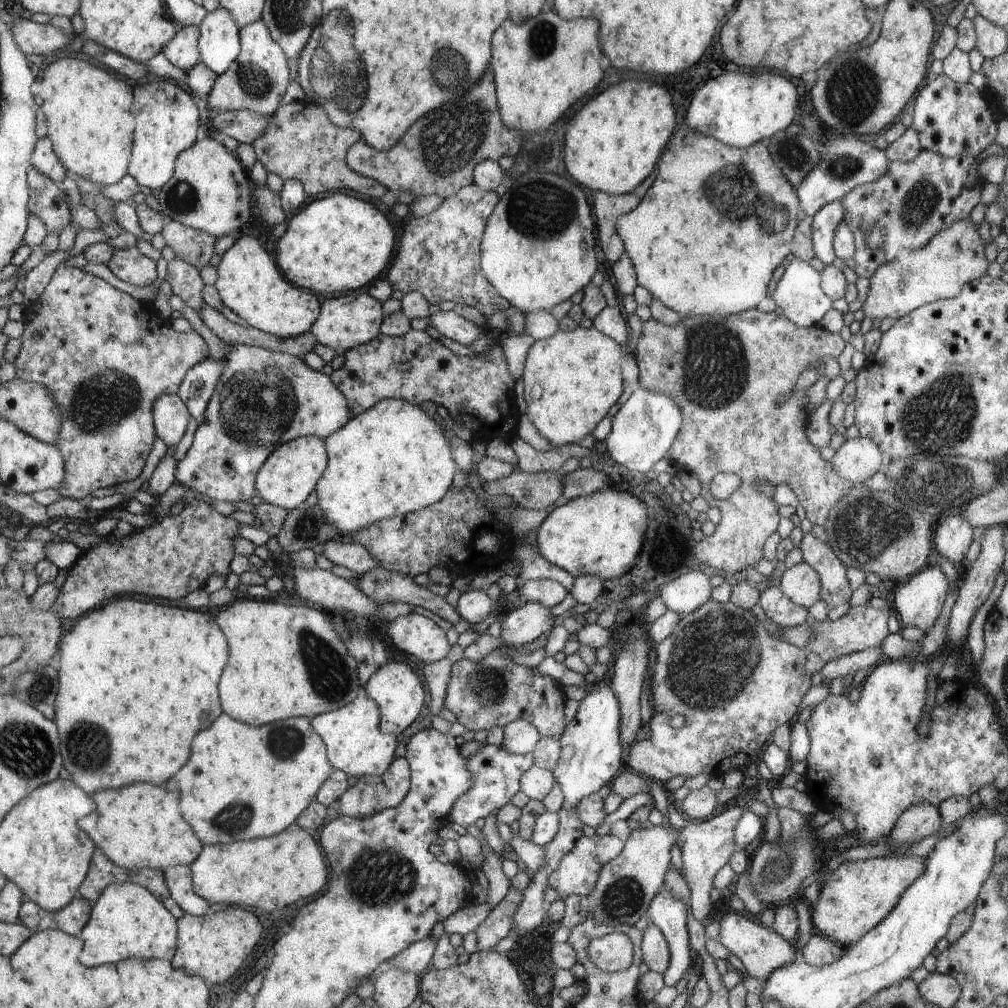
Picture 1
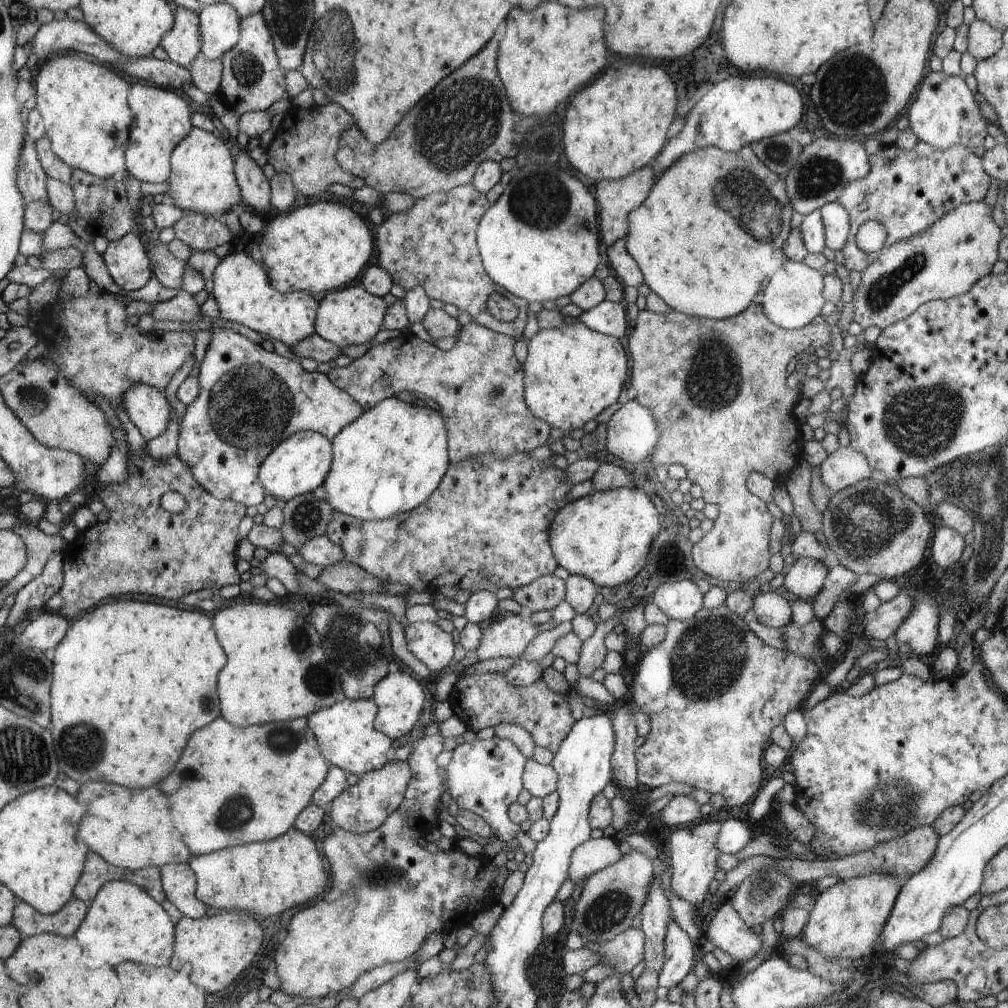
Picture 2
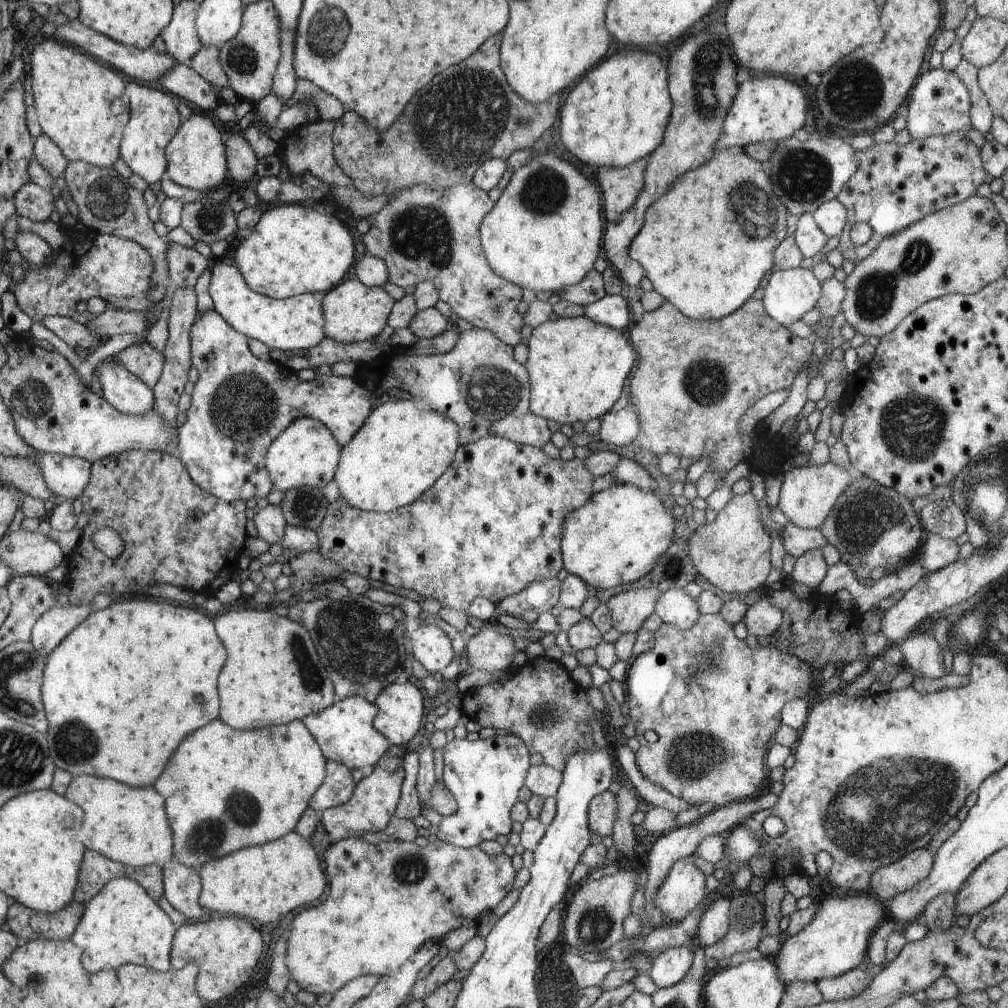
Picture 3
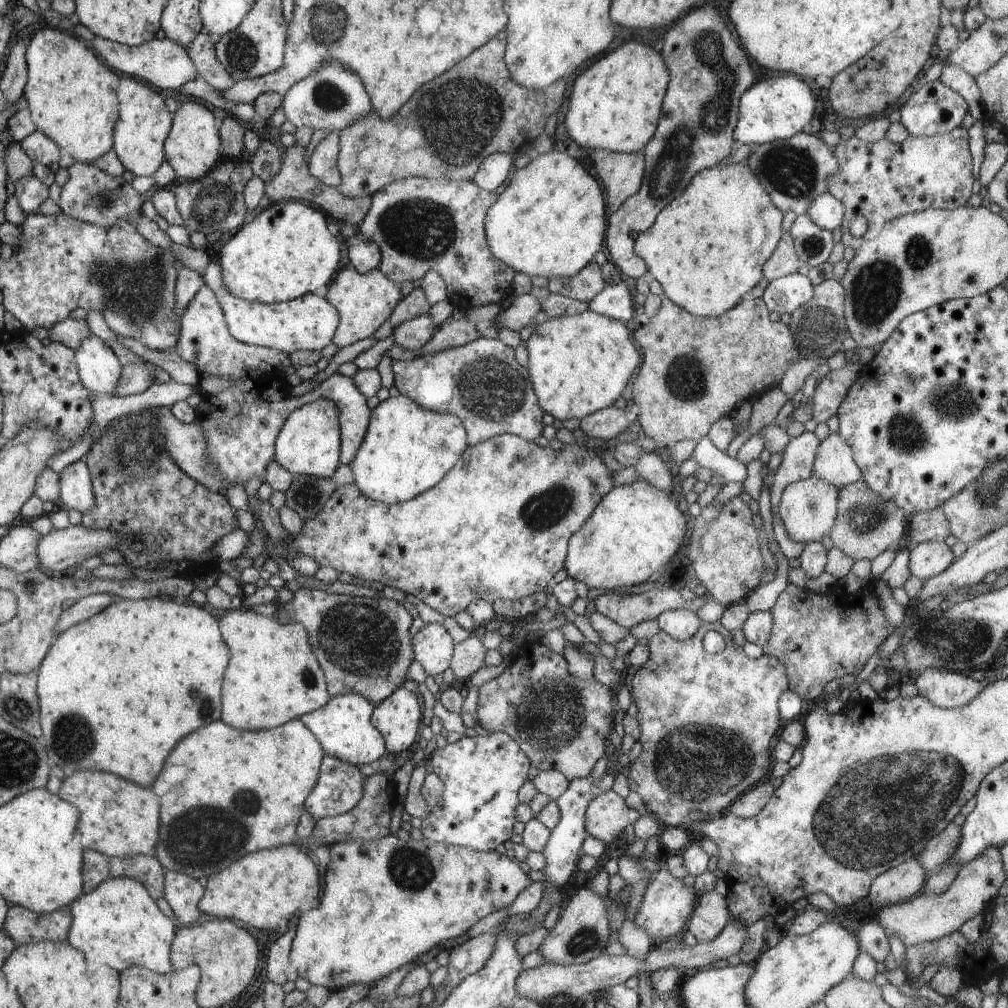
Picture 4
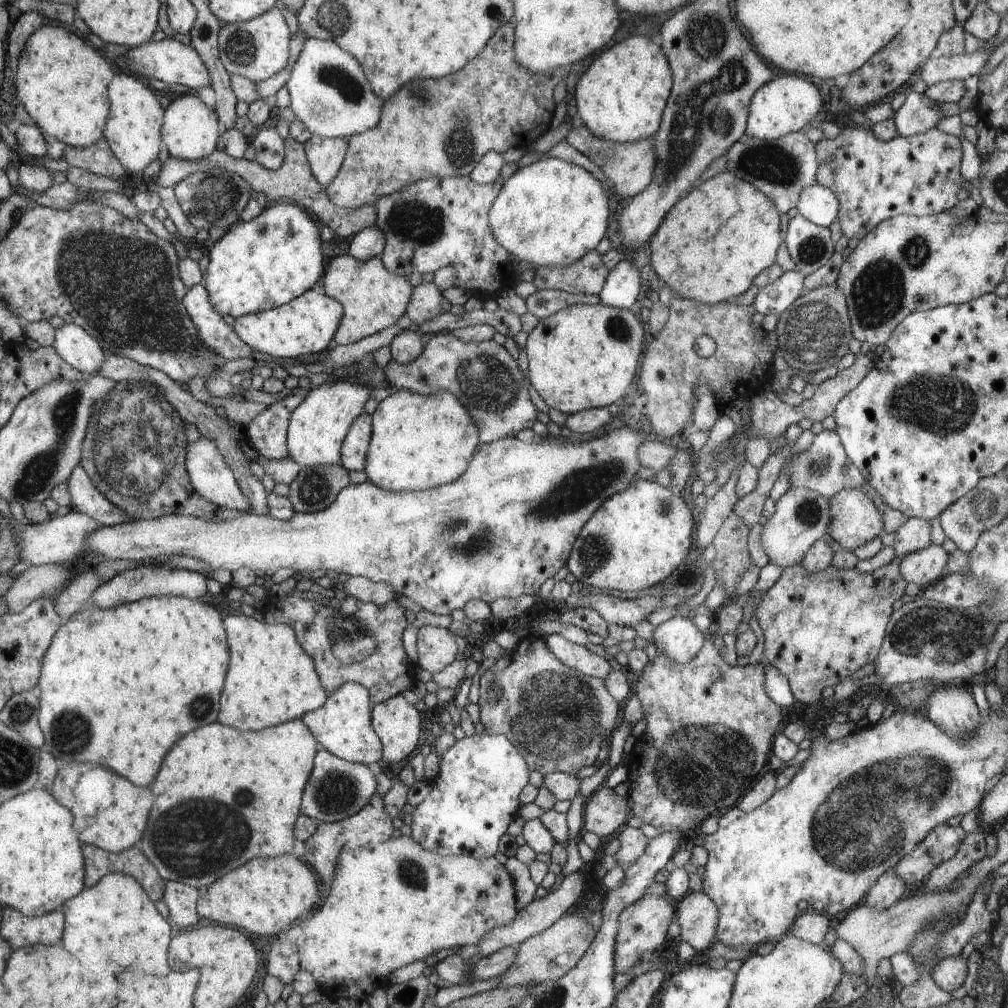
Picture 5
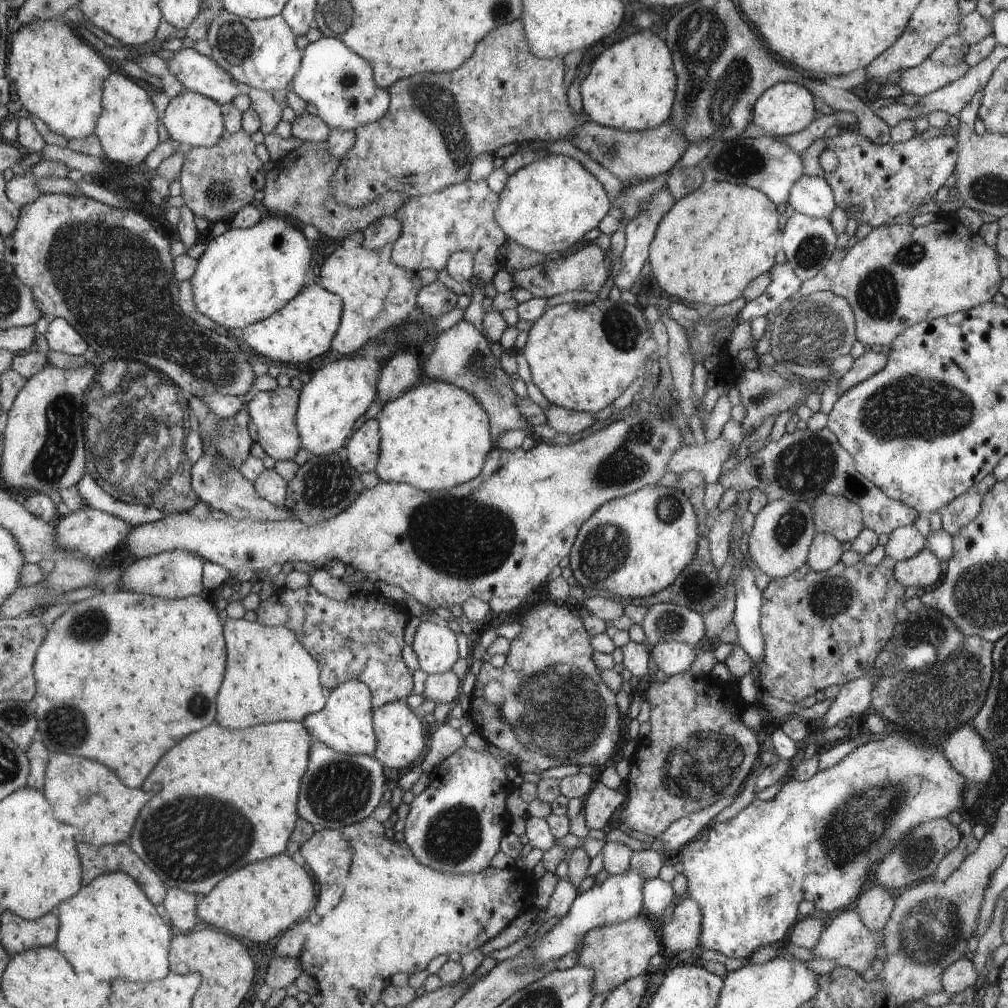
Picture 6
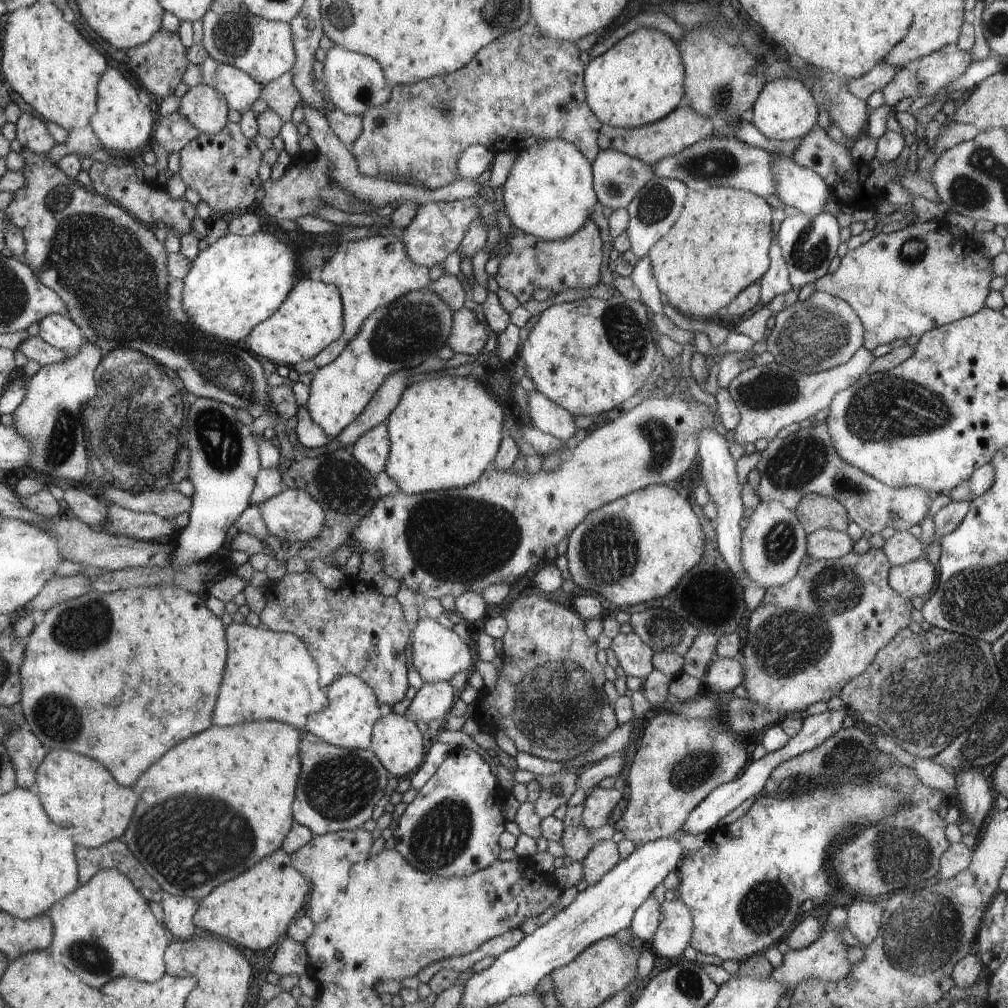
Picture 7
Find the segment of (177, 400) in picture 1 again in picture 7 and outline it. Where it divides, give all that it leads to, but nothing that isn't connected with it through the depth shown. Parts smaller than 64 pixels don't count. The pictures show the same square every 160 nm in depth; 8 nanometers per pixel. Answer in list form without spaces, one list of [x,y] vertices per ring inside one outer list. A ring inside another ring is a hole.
[[[58,313],[49,314],[39,322],[38,337],[70,357],[87,341],[83,331],[69,316]]]

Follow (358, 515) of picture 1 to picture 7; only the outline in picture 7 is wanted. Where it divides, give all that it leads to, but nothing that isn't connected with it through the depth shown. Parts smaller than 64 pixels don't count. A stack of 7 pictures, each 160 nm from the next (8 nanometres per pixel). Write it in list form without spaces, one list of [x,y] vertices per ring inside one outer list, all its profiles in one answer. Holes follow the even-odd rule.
[[[455,376],[426,378],[407,386],[387,418],[391,452],[385,472],[394,478],[399,490],[406,494],[461,489],[474,484],[495,462],[504,436],[504,408],[478,377]]]

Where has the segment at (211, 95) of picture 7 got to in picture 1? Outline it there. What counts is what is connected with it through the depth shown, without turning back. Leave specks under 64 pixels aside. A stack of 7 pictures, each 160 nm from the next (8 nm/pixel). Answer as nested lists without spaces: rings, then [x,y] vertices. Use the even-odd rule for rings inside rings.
[[[204,136],[189,149],[183,150],[175,162],[174,176],[166,185],[159,189],[157,199],[159,210],[168,220],[178,221],[186,226],[213,234],[216,238],[226,233],[231,233],[250,220],[250,196],[252,196],[253,182],[248,180],[242,164],[230,154],[222,144],[218,144],[212,137]]]

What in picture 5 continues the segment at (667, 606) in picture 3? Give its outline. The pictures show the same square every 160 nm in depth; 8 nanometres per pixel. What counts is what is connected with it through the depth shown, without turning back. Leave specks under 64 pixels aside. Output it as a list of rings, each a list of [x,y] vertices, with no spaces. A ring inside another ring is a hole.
[[[672,617],[655,628],[652,643],[668,658],[686,664],[700,652],[705,639],[704,632],[692,620]]]

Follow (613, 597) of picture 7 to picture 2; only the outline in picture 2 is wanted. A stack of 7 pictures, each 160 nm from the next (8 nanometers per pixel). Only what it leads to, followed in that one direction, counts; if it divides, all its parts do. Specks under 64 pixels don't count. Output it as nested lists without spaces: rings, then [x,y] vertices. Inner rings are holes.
[[[617,488],[596,491],[579,499],[570,501],[559,510],[550,526],[549,542],[561,566],[571,575],[589,578],[598,588],[614,588],[618,584],[630,582],[646,564],[650,544],[660,532],[660,516],[656,506],[646,492],[636,492],[635,488]]]

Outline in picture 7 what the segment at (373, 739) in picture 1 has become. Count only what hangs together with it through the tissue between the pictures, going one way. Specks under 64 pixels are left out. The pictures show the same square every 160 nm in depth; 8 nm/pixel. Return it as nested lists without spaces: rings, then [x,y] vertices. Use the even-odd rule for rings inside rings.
[[[345,674],[331,682],[326,688],[329,705],[319,713],[312,713],[307,720],[306,732],[314,733],[324,741],[350,751],[368,749],[371,743],[372,729],[380,720],[380,706],[375,692],[363,679]]]

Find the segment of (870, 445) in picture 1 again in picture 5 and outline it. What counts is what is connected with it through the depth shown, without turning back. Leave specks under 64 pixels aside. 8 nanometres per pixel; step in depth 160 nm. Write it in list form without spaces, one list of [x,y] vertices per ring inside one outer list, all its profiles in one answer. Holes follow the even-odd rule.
[[[790,488],[777,501],[773,515],[763,524],[761,543],[769,562],[782,569],[800,565],[810,547],[827,534],[829,500],[811,490]]]

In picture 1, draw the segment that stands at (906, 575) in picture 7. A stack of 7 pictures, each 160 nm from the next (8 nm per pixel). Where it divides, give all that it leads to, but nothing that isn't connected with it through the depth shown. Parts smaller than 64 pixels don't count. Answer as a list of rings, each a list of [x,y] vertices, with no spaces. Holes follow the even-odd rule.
[[[962,516],[947,517],[940,522],[934,534],[934,548],[940,556],[958,567],[965,565],[965,557],[972,544],[973,528]]]

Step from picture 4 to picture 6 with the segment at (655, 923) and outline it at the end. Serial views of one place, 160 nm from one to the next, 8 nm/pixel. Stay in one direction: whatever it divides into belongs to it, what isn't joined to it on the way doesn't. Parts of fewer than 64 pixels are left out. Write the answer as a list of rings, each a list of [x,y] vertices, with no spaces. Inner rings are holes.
[[[643,914],[618,925],[607,925],[589,931],[577,954],[577,964],[597,972],[595,976],[595,994],[610,992],[616,987],[630,981],[632,977],[642,976],[648,968],[648,960],[658,954],[661,938],[650,926],[650,916]],[[646,917],[649,920],[646,920]]]

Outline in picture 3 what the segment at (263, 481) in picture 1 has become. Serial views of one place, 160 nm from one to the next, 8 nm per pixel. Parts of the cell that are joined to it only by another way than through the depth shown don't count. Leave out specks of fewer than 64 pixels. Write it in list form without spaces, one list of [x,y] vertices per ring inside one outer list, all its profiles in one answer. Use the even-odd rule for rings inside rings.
[[[302,417],[292,421],[267,450],[266,461],[275,488],[286,492],[300,486],[322,489],[335,478],[342,458],[342,445],[332,430],[319,420]]]

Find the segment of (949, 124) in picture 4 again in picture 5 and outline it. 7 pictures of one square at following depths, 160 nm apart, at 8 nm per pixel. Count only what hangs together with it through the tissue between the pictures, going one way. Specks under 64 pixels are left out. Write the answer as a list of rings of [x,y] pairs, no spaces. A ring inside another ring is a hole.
[[[907,93],[904,103],[892,118],[897,134],[910,138],[934,129],[935,124],[944,118],[937,109],[938,103],[930,100],[925,93]]]

